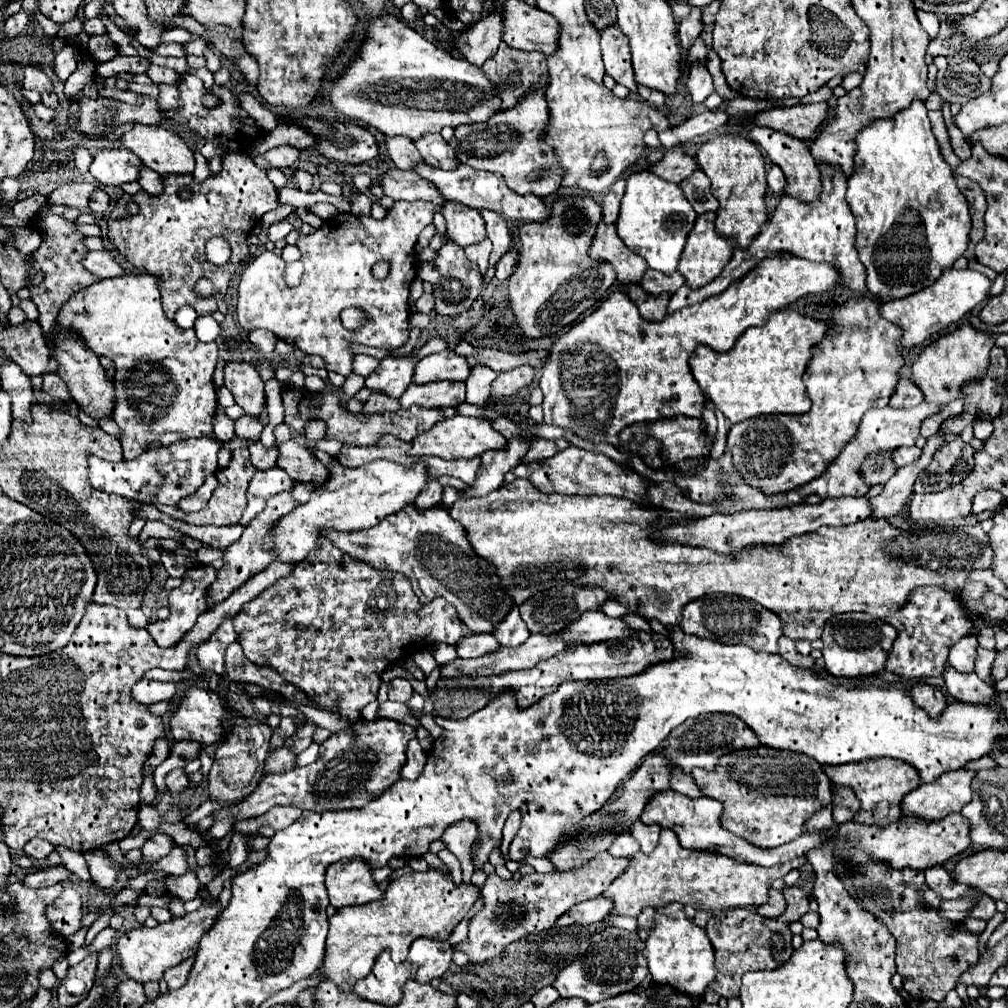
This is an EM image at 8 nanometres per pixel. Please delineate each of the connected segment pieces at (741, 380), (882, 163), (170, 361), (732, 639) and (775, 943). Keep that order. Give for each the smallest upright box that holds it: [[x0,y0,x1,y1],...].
[[690,311,832,423],[846,99,968,299],[56,273,218,459],[680,595,782,653],[702,887,810,1003]]

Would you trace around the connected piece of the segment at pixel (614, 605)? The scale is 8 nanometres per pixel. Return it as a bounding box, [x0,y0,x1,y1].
[600,600,631,618]

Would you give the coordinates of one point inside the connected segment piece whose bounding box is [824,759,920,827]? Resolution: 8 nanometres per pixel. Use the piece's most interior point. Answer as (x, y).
(880, 784)

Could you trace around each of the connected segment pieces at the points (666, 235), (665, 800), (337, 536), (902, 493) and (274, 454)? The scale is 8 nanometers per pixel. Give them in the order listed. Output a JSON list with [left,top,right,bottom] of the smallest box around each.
[[616,171,696,275],[642,789,826,867],[324,505,514,633],[870,435,942,519],[248,441,278,471]]

